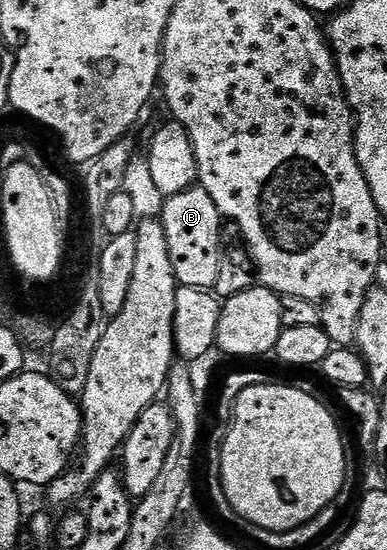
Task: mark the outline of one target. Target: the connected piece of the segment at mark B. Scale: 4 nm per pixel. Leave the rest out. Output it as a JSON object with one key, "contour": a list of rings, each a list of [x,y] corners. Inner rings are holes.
{"contour":[[[200,188],[184,190],[175,196],[164,199],[159,220],[167,232],[167,252],[171,252],[171,268],[175,268],[178,283],[200,290],[213,290],[215,280],[219,280],[219,264],[223,247],[221,247],[221,222],[223,215],[217,210],[215,200],[207,196],[207,192]]]}

